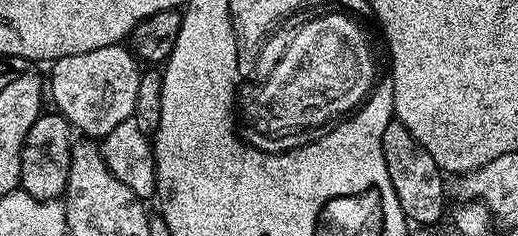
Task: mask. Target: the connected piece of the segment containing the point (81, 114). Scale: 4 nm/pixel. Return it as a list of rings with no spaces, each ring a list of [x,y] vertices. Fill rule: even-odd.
[[[117,45],[90,49],[90,53],[74,53],[70,57],[55,60],[51,67],[55,110],[81,136],[93,141],[103,140],[110,129],[114,129],[114,125],[122,125],[122,121],[135,116],[142,67],[127,46]]]

